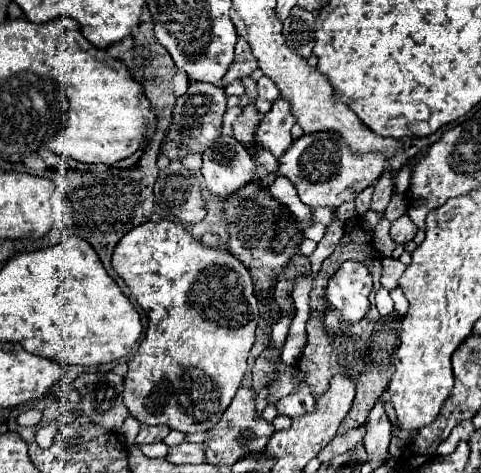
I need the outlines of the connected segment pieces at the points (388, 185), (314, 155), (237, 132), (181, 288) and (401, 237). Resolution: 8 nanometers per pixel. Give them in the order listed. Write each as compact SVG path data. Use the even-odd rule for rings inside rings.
M383 173L383 177L375 183L375 191L373 191L373 197L371 197L371 209L383 213L387 203L389 203L389 199L391 199L391 195L393 195L391 175Z
M315 133L303 135L293 141L293 147L279 159L279 175L287 177L295 189L299 199L315 209L315 207L333 207L353 201L365 187L373 185L381 173L385 171L385 157L379 153L353 155L343 143L341 135L335 133Z
M251 105L243 107L243 115L237 119L237 123L235 123L235 127L233 127L233 135L235 139L237 139L237 141L241 141L241 143L249 143L254 138L254 129L252 129L251 132L251 128L256 125L256 120L254 120L254 118L250 118L251 114L249 114L249 112L253 111L258 110Z
M165 219L133 227L117 243L111 263L149 317L145 339L127 363L129 371L123 391L125 407L145 425L167 425L183 433L213 429L241 385L247 371L247 357L255 341L259 307L247 267L229 251L203 247L183 225Z
M401 215L399 219L395 219L391 223L391 239L395 243L407 243L407 241L411 241L415 237L415 233L417 233L417 227L409 219L409 215Z

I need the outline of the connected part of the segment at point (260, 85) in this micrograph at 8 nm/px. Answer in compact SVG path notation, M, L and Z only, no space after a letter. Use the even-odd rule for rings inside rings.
M261 77L259 81L257 81L257 89L259 89L259 97L263 97L263 99L267 99L267 101L271 101L271 103L275 103L275 99L279 97L279 89L271 83L271 79L267 79L267 77Z

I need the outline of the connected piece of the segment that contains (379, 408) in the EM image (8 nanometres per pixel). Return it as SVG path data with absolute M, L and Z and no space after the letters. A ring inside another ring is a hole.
M385 397L377 401L377 405L371 409L369 419L367 419L367 435L363 439L367 455L381 455L381 457L389 455L387 447L391 439L391 421L387 419L383 411L383 399Z

